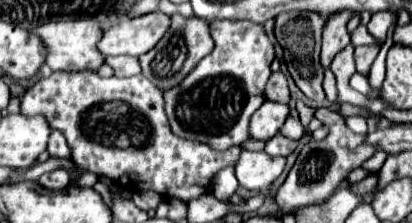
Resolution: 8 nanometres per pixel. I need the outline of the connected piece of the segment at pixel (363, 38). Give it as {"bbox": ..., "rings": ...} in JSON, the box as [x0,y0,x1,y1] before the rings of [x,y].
{"bbox":[352,25,380,45],"rings":[[[358,25],[358,27],[356,27],[356,31],[352,33],[352,43],[354,43],[354,45],[380,45],[378,39],[374,39],[374,37],[368,33],[366,25]]]}

